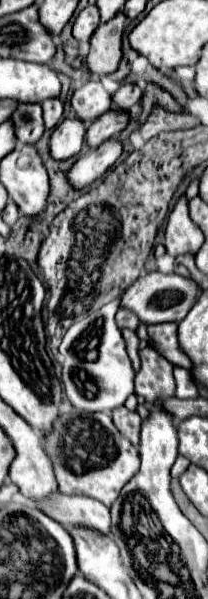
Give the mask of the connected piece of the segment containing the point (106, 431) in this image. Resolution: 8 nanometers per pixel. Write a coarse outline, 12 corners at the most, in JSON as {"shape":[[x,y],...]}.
{"shape":[[61,412],[43,442],[59,492],[111,506],[139,470],[103,412]]}

